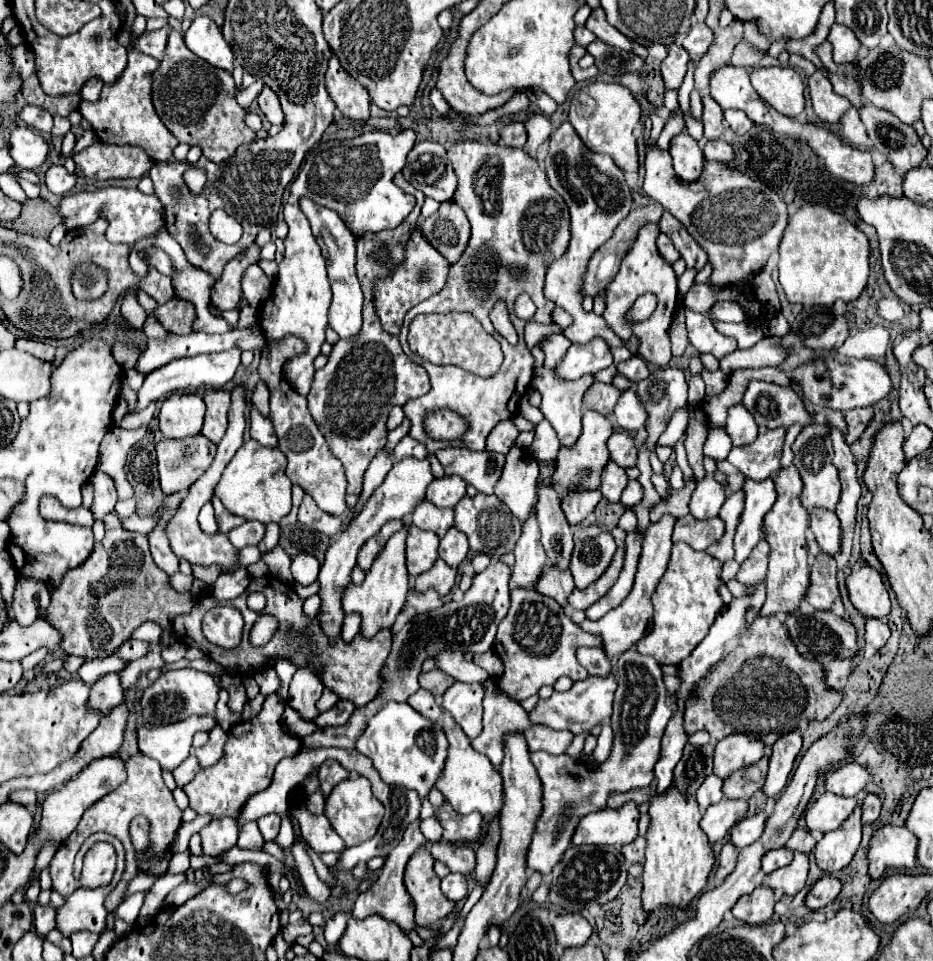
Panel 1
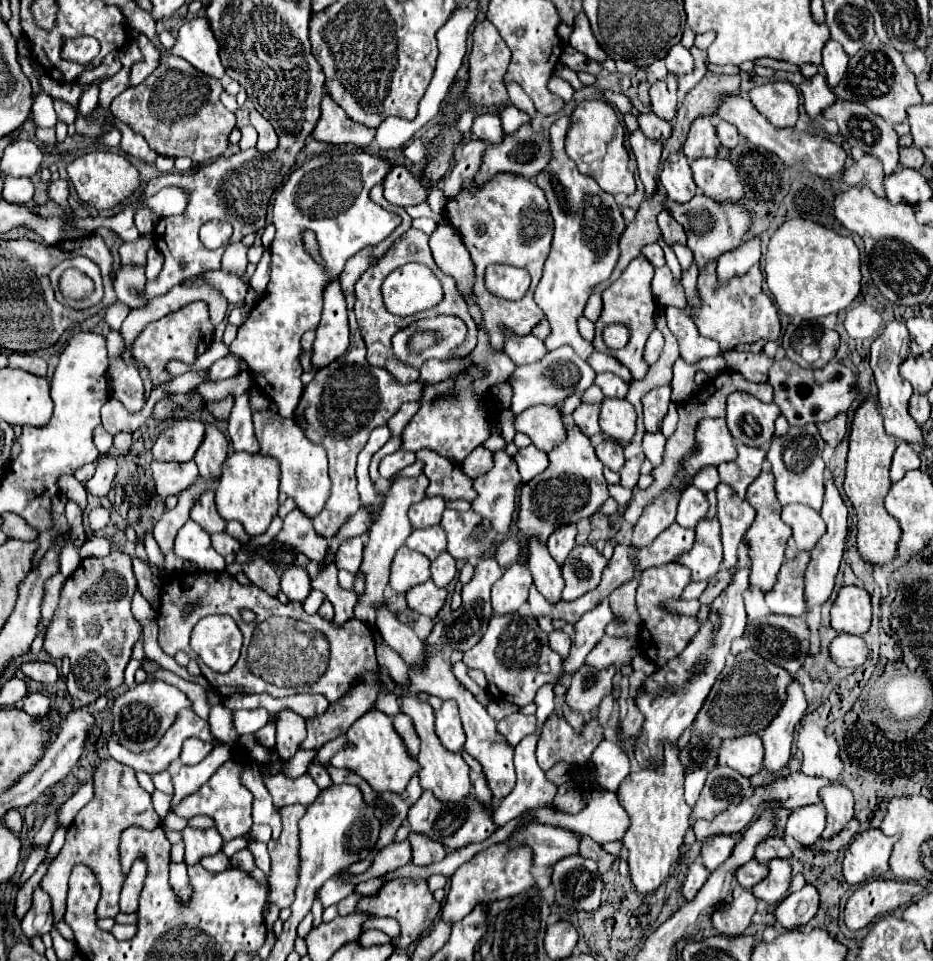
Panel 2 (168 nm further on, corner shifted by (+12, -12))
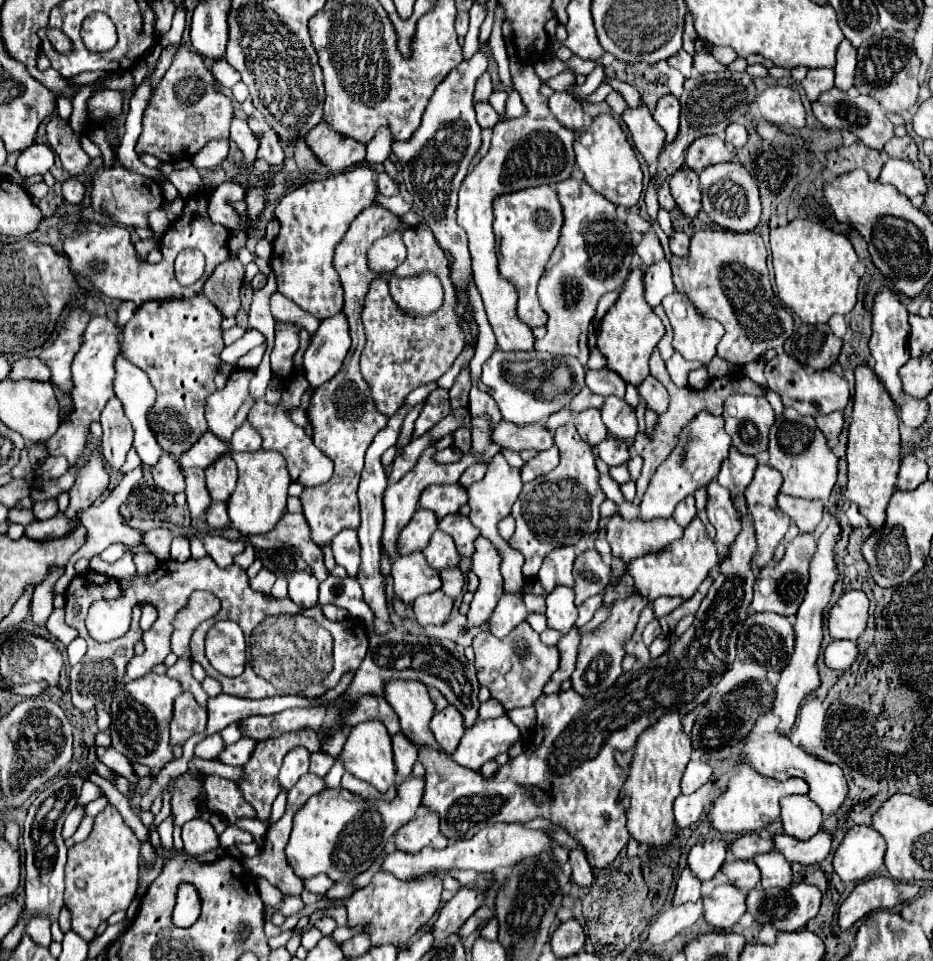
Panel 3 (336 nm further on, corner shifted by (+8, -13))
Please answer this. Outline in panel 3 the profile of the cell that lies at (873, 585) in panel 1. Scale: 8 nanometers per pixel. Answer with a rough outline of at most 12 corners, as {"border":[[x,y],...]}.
{"border":[[846,591],[830,609],[832,639],[856,641],[868,625],[864,591]]}

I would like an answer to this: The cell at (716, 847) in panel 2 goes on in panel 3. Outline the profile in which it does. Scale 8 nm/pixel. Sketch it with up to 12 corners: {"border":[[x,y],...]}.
{"border":[[724,839],[696,843],[688,867],[702,881],[720,871],[728,843]]}

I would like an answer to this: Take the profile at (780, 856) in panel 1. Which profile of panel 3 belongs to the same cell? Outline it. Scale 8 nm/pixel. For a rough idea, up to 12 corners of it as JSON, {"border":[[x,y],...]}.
{"border":[[754,861],[724,863],[722,873],[740,891],[760,883]]}

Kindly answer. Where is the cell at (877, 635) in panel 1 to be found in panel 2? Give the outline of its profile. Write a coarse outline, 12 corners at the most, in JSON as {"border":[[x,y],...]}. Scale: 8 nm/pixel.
{"border":[[838,634],[830,658],[840,668],[858,668],[868,658],[862,638]]}

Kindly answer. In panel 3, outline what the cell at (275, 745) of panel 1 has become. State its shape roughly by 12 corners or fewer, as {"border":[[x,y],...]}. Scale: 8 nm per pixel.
{"border":[[208,775],[206,809],[224,815],[230,825],[256,819],[230,779]]}

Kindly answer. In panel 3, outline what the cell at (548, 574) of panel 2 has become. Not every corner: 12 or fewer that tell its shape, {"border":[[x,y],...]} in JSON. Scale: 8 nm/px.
{"border":[[558,585],[546,597],[548,627],[568,633],[578,617],[574,591]]}

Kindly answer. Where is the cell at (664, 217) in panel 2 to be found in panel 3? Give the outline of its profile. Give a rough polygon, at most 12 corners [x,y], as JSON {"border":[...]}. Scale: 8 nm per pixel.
{"border":[[668,183],[658,191],[658,203],[668,213],[676,209]]}

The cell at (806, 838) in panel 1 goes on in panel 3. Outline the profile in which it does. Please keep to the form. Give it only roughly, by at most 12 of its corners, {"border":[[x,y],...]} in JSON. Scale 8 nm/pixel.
{"border":[[742,835],[730,843],[736,859],[750,861],[774,851],[772,837]]}

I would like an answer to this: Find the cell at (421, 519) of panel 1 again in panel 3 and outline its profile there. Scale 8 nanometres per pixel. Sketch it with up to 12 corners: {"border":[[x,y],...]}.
{"border":[[440,529],[424,547],[436,571],[458,565],[452,537]]}

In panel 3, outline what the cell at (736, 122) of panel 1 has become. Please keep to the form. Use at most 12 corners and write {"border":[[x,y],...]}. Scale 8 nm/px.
{"border":[[740,123],[728,125],[726,143],[740,149],[748,131]]}

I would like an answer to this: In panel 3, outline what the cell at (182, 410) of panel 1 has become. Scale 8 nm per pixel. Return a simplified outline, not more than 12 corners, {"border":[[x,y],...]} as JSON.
{"border":[[204,433],[176,461],[182,469],[208,467],[228,453],[224,441]]}

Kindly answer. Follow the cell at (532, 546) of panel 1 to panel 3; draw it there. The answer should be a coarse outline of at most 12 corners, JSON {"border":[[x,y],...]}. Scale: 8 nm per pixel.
{"border":[[504,593],[490,631],[504,637],[528,615],[522,593]]}

